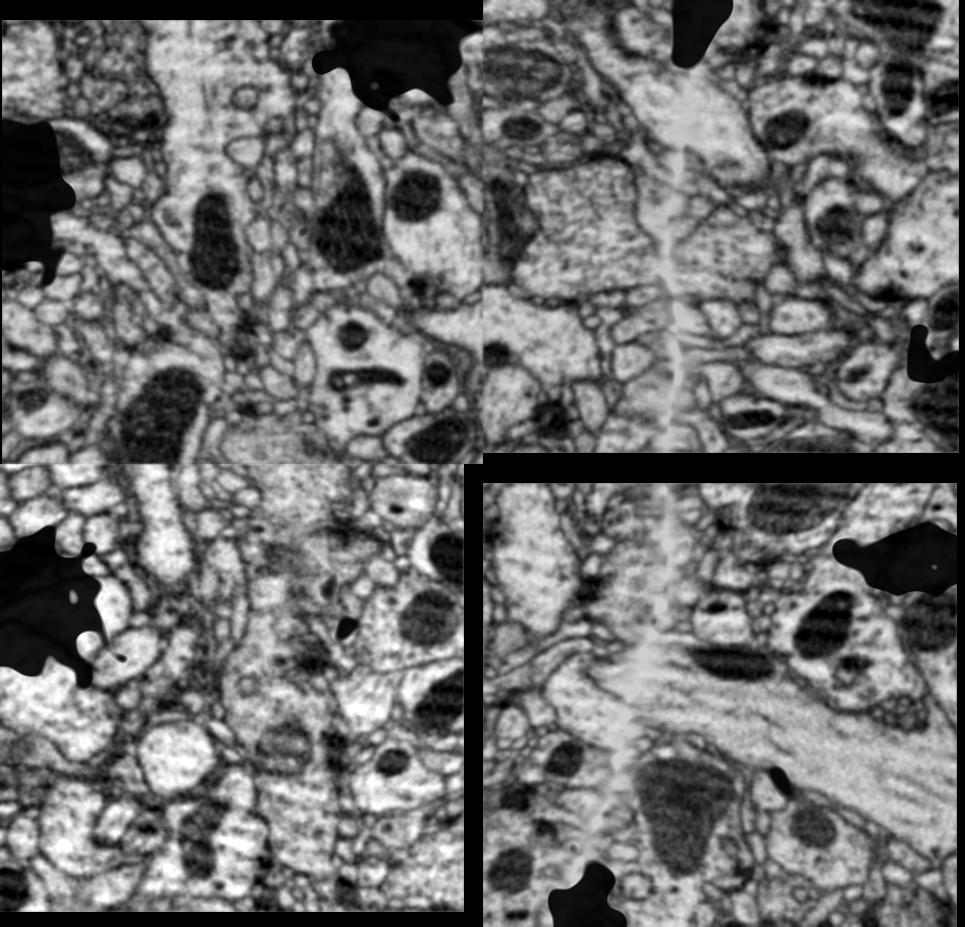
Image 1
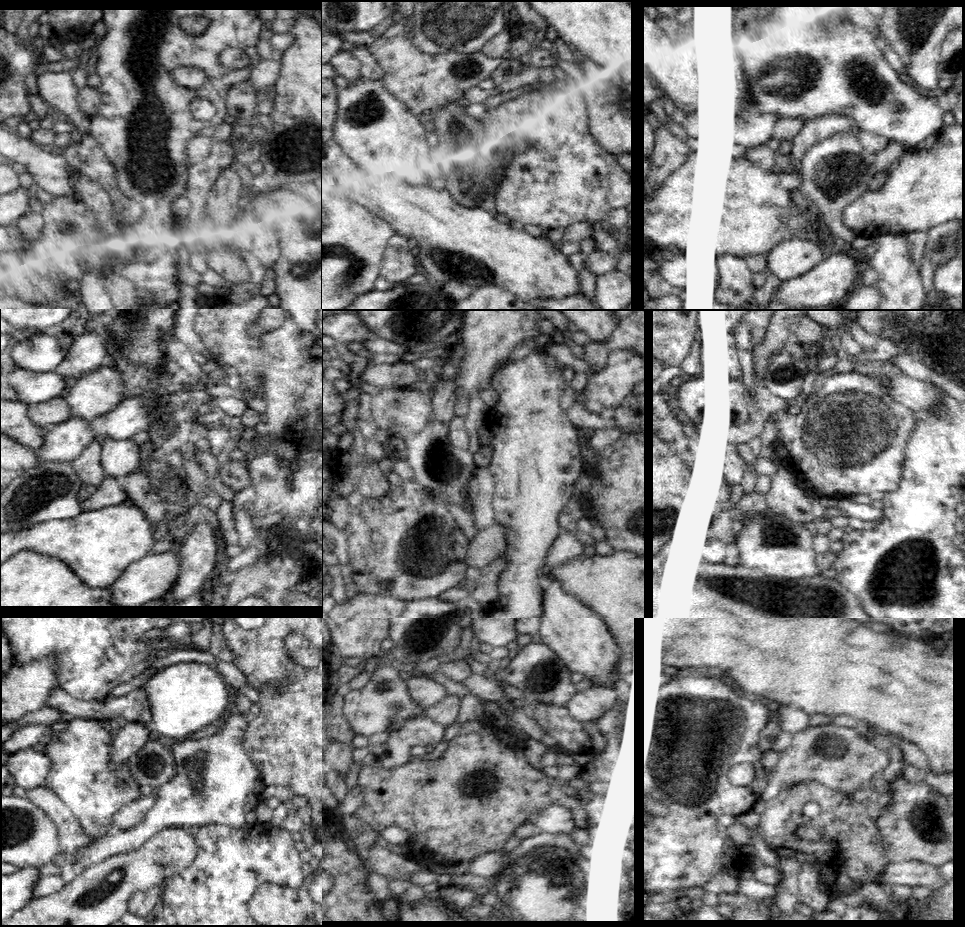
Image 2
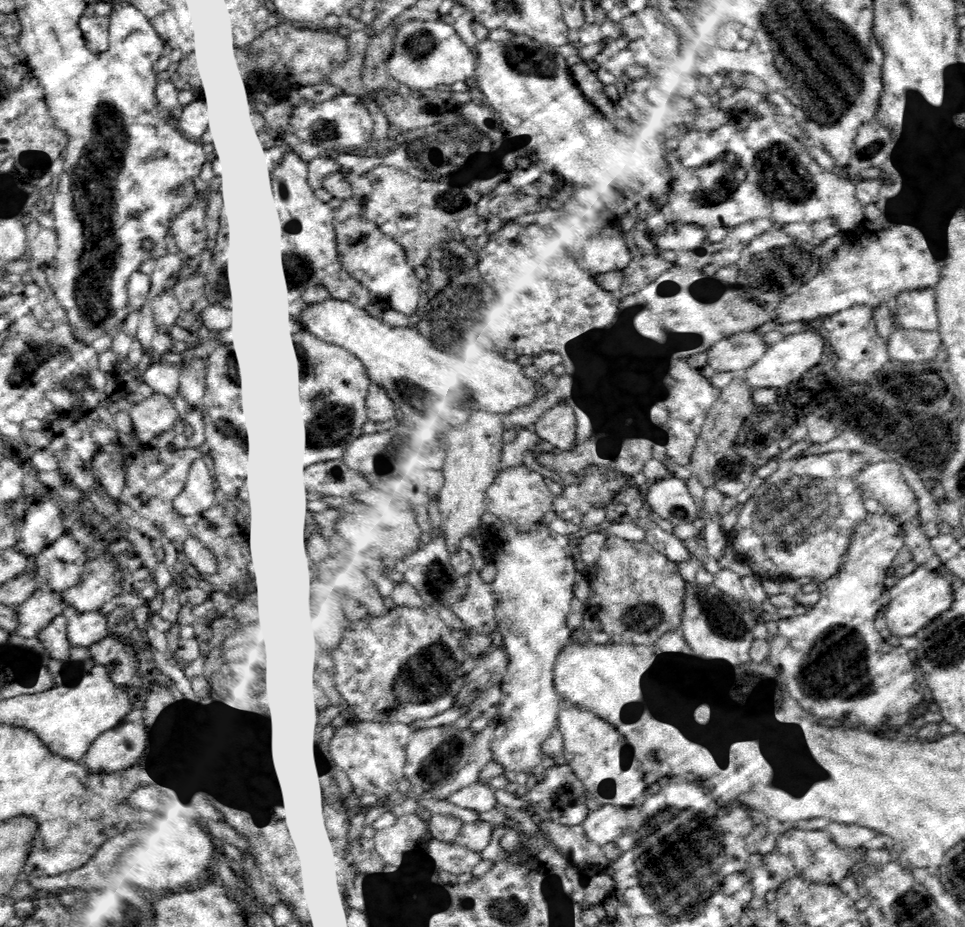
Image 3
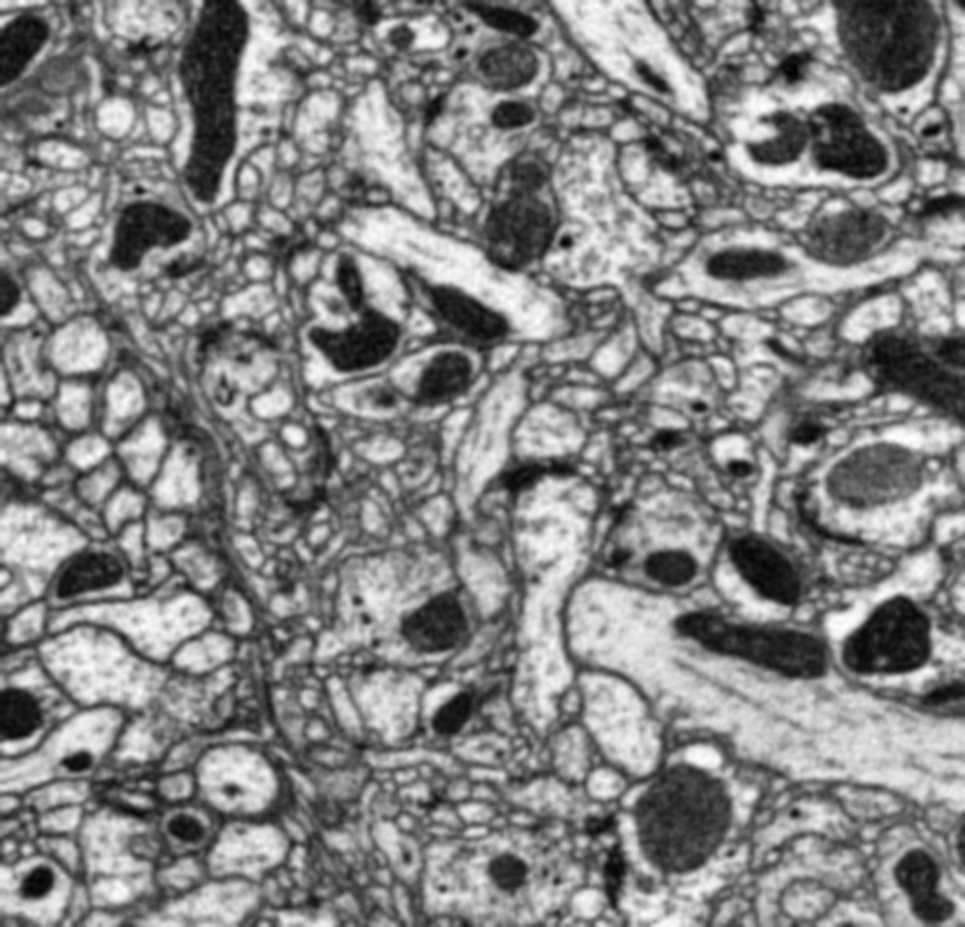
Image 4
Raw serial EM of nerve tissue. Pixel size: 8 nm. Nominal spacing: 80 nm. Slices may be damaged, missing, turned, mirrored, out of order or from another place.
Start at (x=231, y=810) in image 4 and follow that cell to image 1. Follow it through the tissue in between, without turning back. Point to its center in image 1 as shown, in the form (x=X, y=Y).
(x=173, y=758)

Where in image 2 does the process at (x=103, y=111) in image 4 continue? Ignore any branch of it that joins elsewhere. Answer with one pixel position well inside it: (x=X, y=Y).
(x=57, y=89)

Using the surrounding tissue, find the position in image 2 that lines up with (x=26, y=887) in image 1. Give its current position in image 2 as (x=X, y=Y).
(x=32, y=822)

